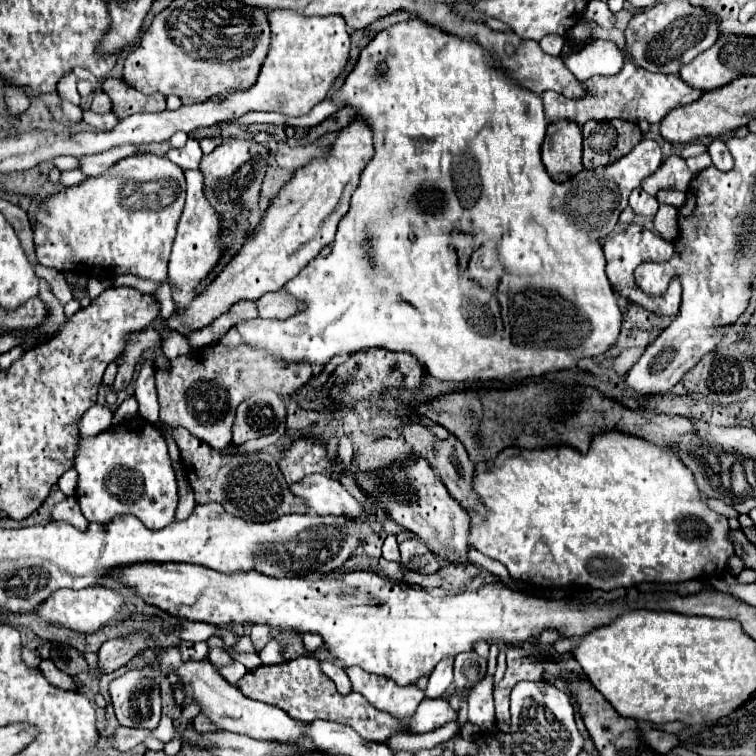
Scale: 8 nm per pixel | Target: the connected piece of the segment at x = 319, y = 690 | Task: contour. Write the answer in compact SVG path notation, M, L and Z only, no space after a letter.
M299 656L295 660L287 660L275 666L259 666L241 678L239 688L247 698L279 706L281 710L291 714L291 718L297 718L297 720L313 722L321 718L321 720L333 720L339 724L347 724L365 740L385 742L393 732L403 730L397 726L397 720L391 714L375 710L373 706L369 706L365 698L361 698L361 694L351 692L349 696L341 698L341 694L337 694L335 690L333 680L329 680L321 672L321 666L317 658L313 656Z

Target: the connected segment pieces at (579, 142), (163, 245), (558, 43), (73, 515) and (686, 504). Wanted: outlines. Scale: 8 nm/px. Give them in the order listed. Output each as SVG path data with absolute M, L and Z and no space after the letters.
M553 122L543 142L543 166L555 182L567 182L583 170L583 134L575 122Z
M141 152L137 156L123 158L109 170L109 174L101 174L97 178L87 178L77 186L63 188L51 198L41 202L41 210L37 212L35 226L35 252L43 266L55 268L59 272L81 272L87 276L103 276L113 278L121 274L133 274L143 280L153 280L159 284L153 294L159 316L171 318L173 300L169 294L167 282L167 262L171 256L171 244L175 240L175 228L185 204L185 172L167 158Z
M545 36L545 38L541 38L539 44L541 44L543 52L547 52L551 56L559 56L565 46L565 38L563 36Z
M73 496L65 498L63 502L59 502L59 504L53 508L51 520L53 520L53 522L69 522L71 526L75 526L75 528L79 528L79 530L85 530L87 524L89 524L89 522L85 520L85 516L81 514L81 510L79 510L79 506L77 506L77 500L75 500Z
M601 434L595 436L591 442L589 452L583 456L573 448L559 446L559 448L547 448L547 450L519 450L519 448L507 448L499 452L497 460L493 462L491 472L487 472L485 464L481 464L475 472L475 492L481 496L483 504L487 506L487 516L475 516L471 514L471 546L483 552L485 556L499 560L509 574L517 582L529 582L539 588L551 588L551 590L565 590L569 586L589 586L603 592L611 592L615 588L631 588L639 586L643 582L653 584L679 584L693 578L699 578L703 574L711 576L719 572L719 562L729 562L729 558L735 554L733 542L729 538L729 524L727 518L713 512L707 502L709 498L699 490L693 472L669 450L657 450L657 446L649 446L649 442L641 442L639 438L625 438L625 434Z

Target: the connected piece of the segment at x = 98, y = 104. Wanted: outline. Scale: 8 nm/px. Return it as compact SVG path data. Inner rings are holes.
M97 92L95 98L93 98L93 112L105 114L105 112L109 112L109 110L111 110L111 100L107 98L107 94Z

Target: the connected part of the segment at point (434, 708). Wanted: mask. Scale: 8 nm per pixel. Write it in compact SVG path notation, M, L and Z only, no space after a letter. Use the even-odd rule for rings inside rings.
M425 698L417 708L417 718L413 718L413 730L411 732L423 734L423 732L437 730L437 728L445 726L447 722L457 720L457 716L459 716L459 712L453 710L447 700Z

